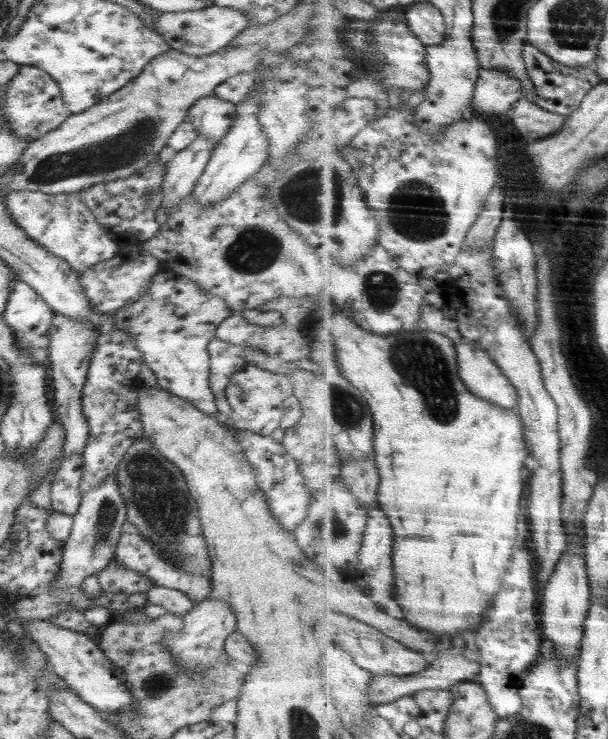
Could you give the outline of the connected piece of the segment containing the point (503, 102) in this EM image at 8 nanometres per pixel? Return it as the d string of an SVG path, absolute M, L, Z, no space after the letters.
M482 69L472 109L481 116L493 118L509 112L523 98L523 84L516 77L504 71Z

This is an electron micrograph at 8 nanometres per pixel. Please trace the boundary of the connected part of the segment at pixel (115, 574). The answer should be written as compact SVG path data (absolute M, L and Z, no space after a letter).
M116 554L112 555L111 563L97 574L102 591L122 592L126 594L145 593L152 584L146 576L140 576L118 563Z

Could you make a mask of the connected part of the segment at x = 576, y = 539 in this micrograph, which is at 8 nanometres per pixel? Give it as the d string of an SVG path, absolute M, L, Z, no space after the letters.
M585 530L568 531L566 553L556 567L555 574L544 589L540 606L540 621L546 640L553 642L553 650L566 661L581 656L586 636L586 624L591 613L592 587L588 574L588 538Z

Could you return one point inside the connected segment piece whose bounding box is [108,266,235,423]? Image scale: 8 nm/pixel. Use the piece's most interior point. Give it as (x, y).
(172, 323)

